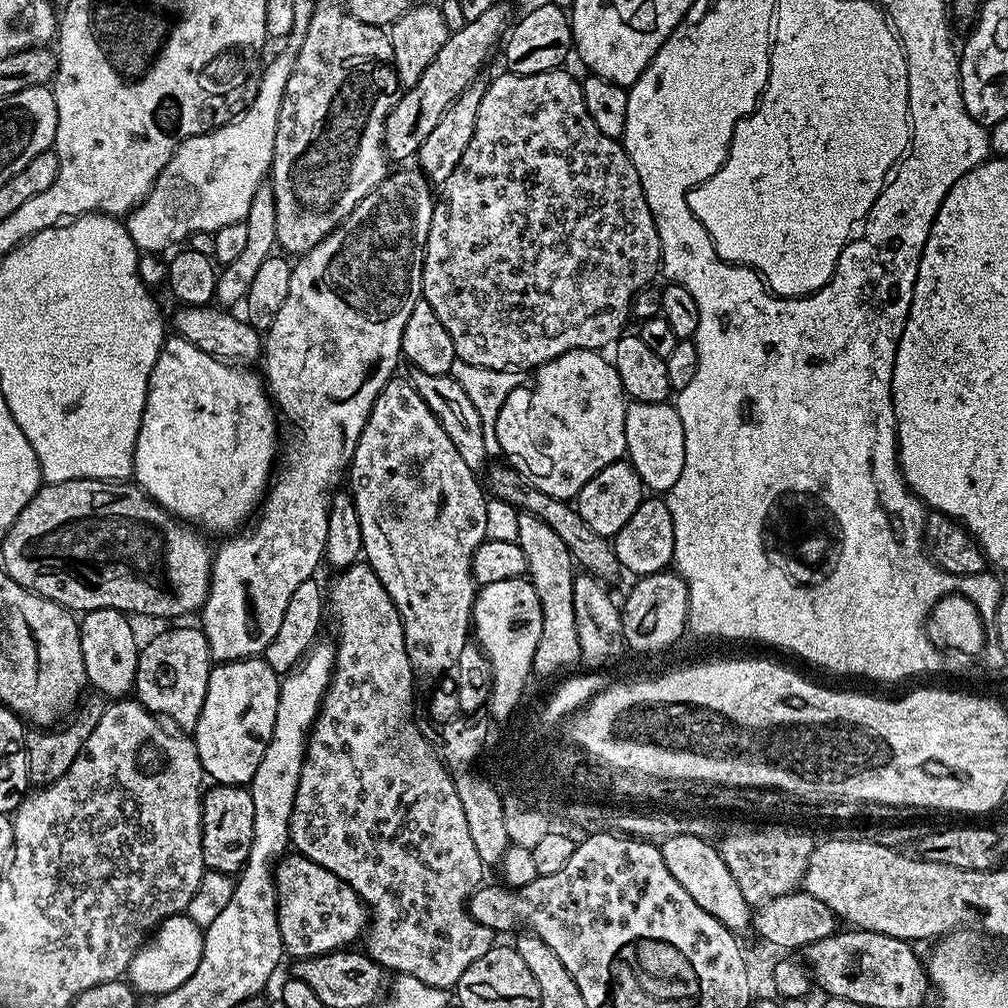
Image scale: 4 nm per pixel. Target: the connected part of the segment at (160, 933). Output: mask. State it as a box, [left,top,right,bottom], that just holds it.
[126,914,204,998]

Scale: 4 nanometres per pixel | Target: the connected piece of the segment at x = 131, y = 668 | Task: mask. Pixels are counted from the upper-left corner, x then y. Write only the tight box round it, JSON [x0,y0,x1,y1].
[79,608,142,698]

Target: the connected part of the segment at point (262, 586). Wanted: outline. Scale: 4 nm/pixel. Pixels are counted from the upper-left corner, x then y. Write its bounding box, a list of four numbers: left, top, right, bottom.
[198,170,434,661]

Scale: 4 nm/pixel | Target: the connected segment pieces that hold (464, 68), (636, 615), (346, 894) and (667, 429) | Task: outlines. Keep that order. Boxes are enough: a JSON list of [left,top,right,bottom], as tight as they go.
[[384,2,509,161],[622,570,688,652],[274,854,370,958],[626,401,686,494]]

